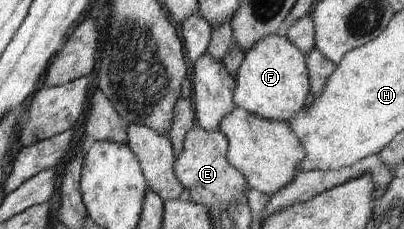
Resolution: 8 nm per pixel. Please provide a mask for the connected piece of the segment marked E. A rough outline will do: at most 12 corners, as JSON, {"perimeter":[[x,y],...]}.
{"perimeter":[[195,126],[174,173],[202,206],[236,203],[246,177],[228,139]]}

